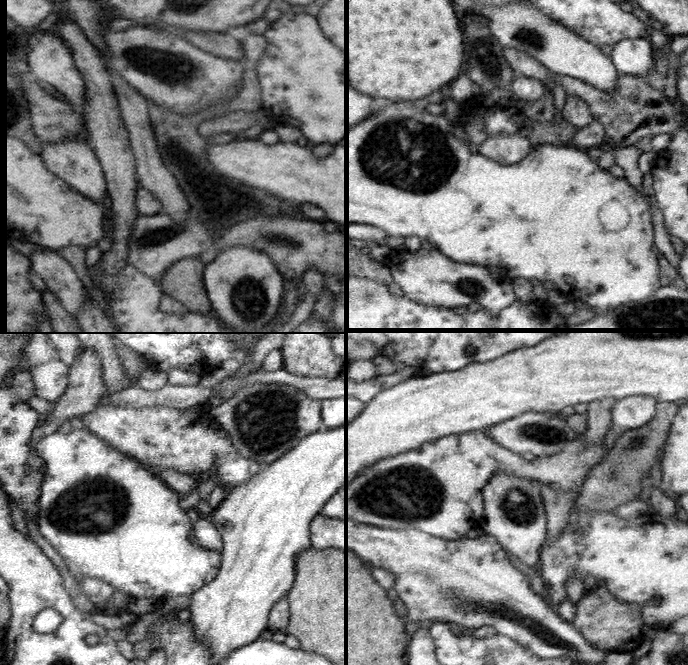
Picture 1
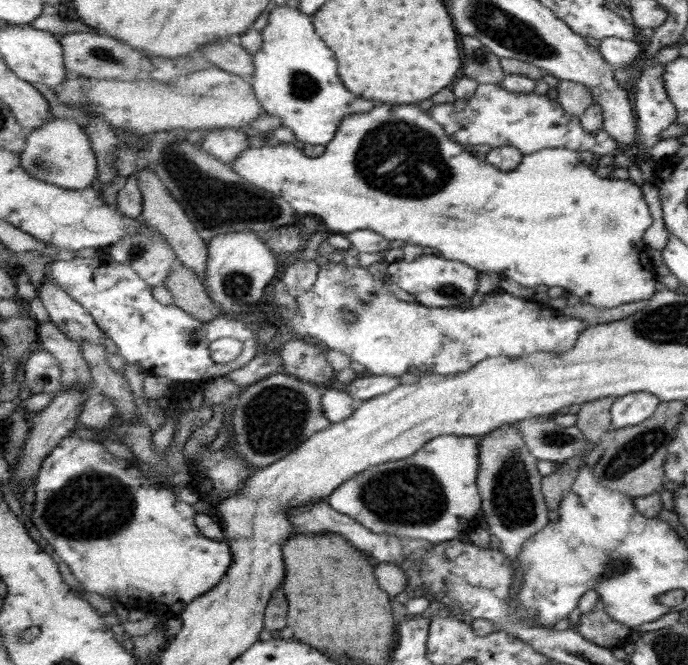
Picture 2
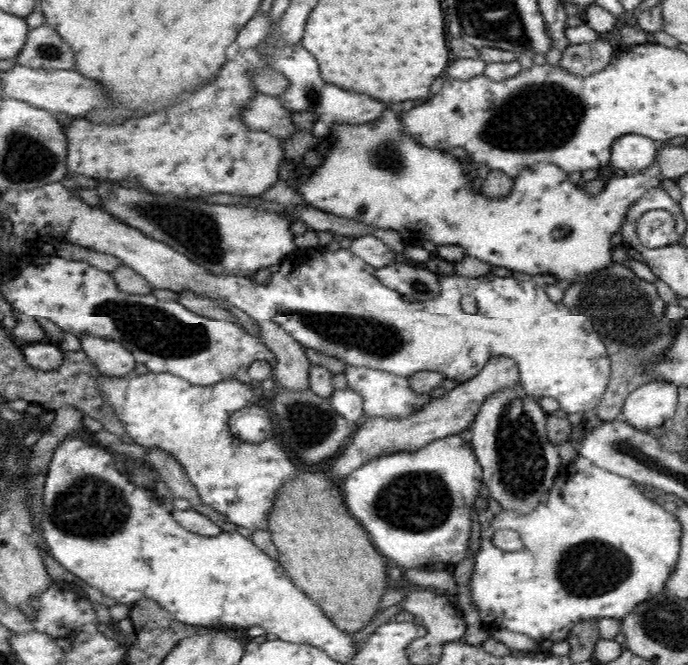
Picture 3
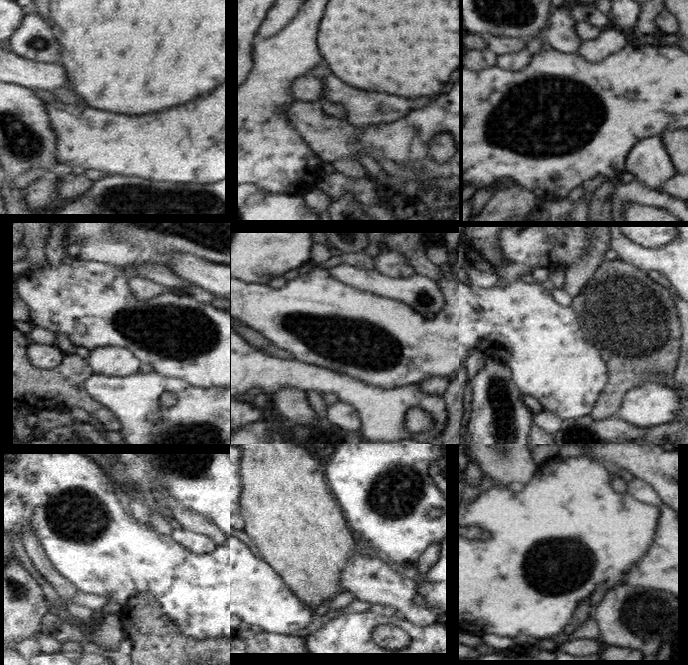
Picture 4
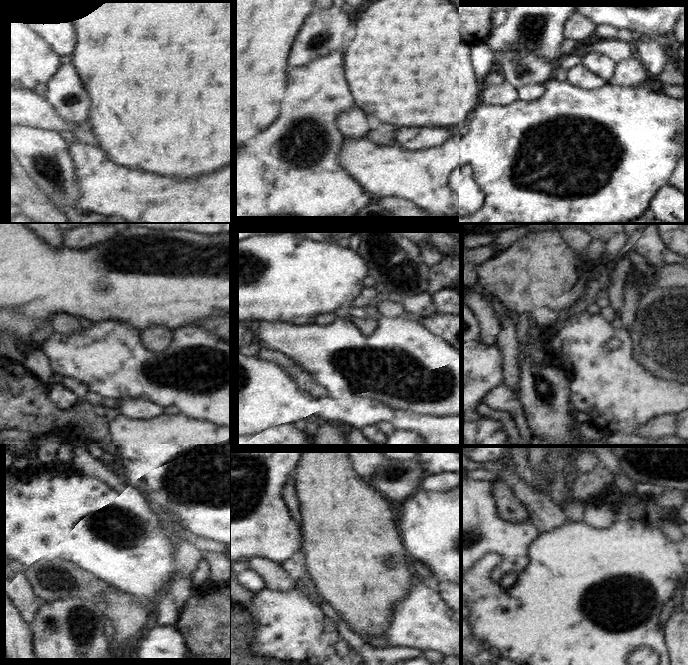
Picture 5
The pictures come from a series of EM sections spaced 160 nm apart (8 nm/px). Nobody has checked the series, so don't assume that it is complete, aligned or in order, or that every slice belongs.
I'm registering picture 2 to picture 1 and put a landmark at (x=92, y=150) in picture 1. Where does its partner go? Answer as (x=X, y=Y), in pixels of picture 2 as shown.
(x=86, y=151)

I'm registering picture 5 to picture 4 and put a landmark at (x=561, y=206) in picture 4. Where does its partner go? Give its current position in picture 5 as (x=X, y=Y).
(x=595, y=242)

